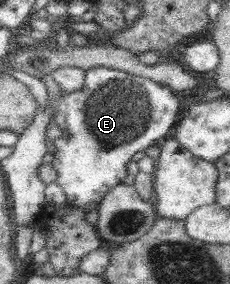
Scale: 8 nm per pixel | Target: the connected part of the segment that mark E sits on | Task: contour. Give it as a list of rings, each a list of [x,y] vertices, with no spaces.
[[[95,67],[86,70],[84,87],[72,93],[63,93],[59,99],[55,123],[69,134],[68,138],[55,139],[54,160],[51,164],[58,172],[57,183],[67,196],[66,204],[86,211],[97,209],[106,194],[128,177],[128,163],[138,151],[146,151],[152,145],[160,144],[172,127],[178,123],[180,99],[175,90],[138,75],[112,69]]]

